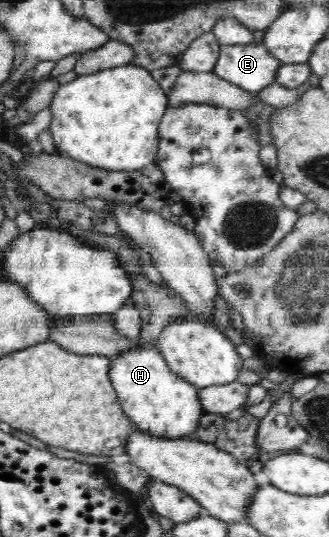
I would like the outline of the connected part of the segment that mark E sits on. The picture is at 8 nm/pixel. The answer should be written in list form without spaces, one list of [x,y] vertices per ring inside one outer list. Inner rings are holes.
[[[262,43],[221,45],[213,73],[248,92],[258,92],[276,80],[282,62]]]

